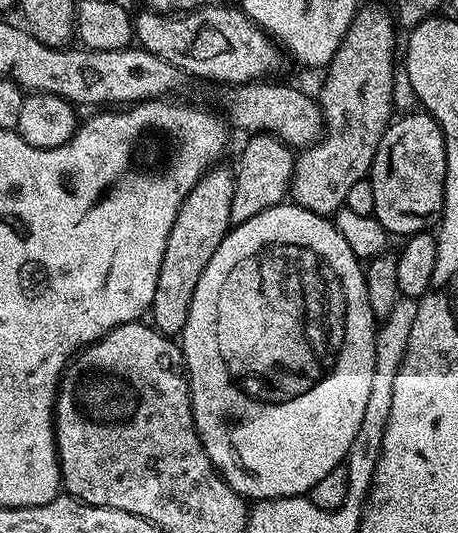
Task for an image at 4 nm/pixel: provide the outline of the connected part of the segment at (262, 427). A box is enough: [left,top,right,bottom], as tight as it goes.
[180,201,376,501]

